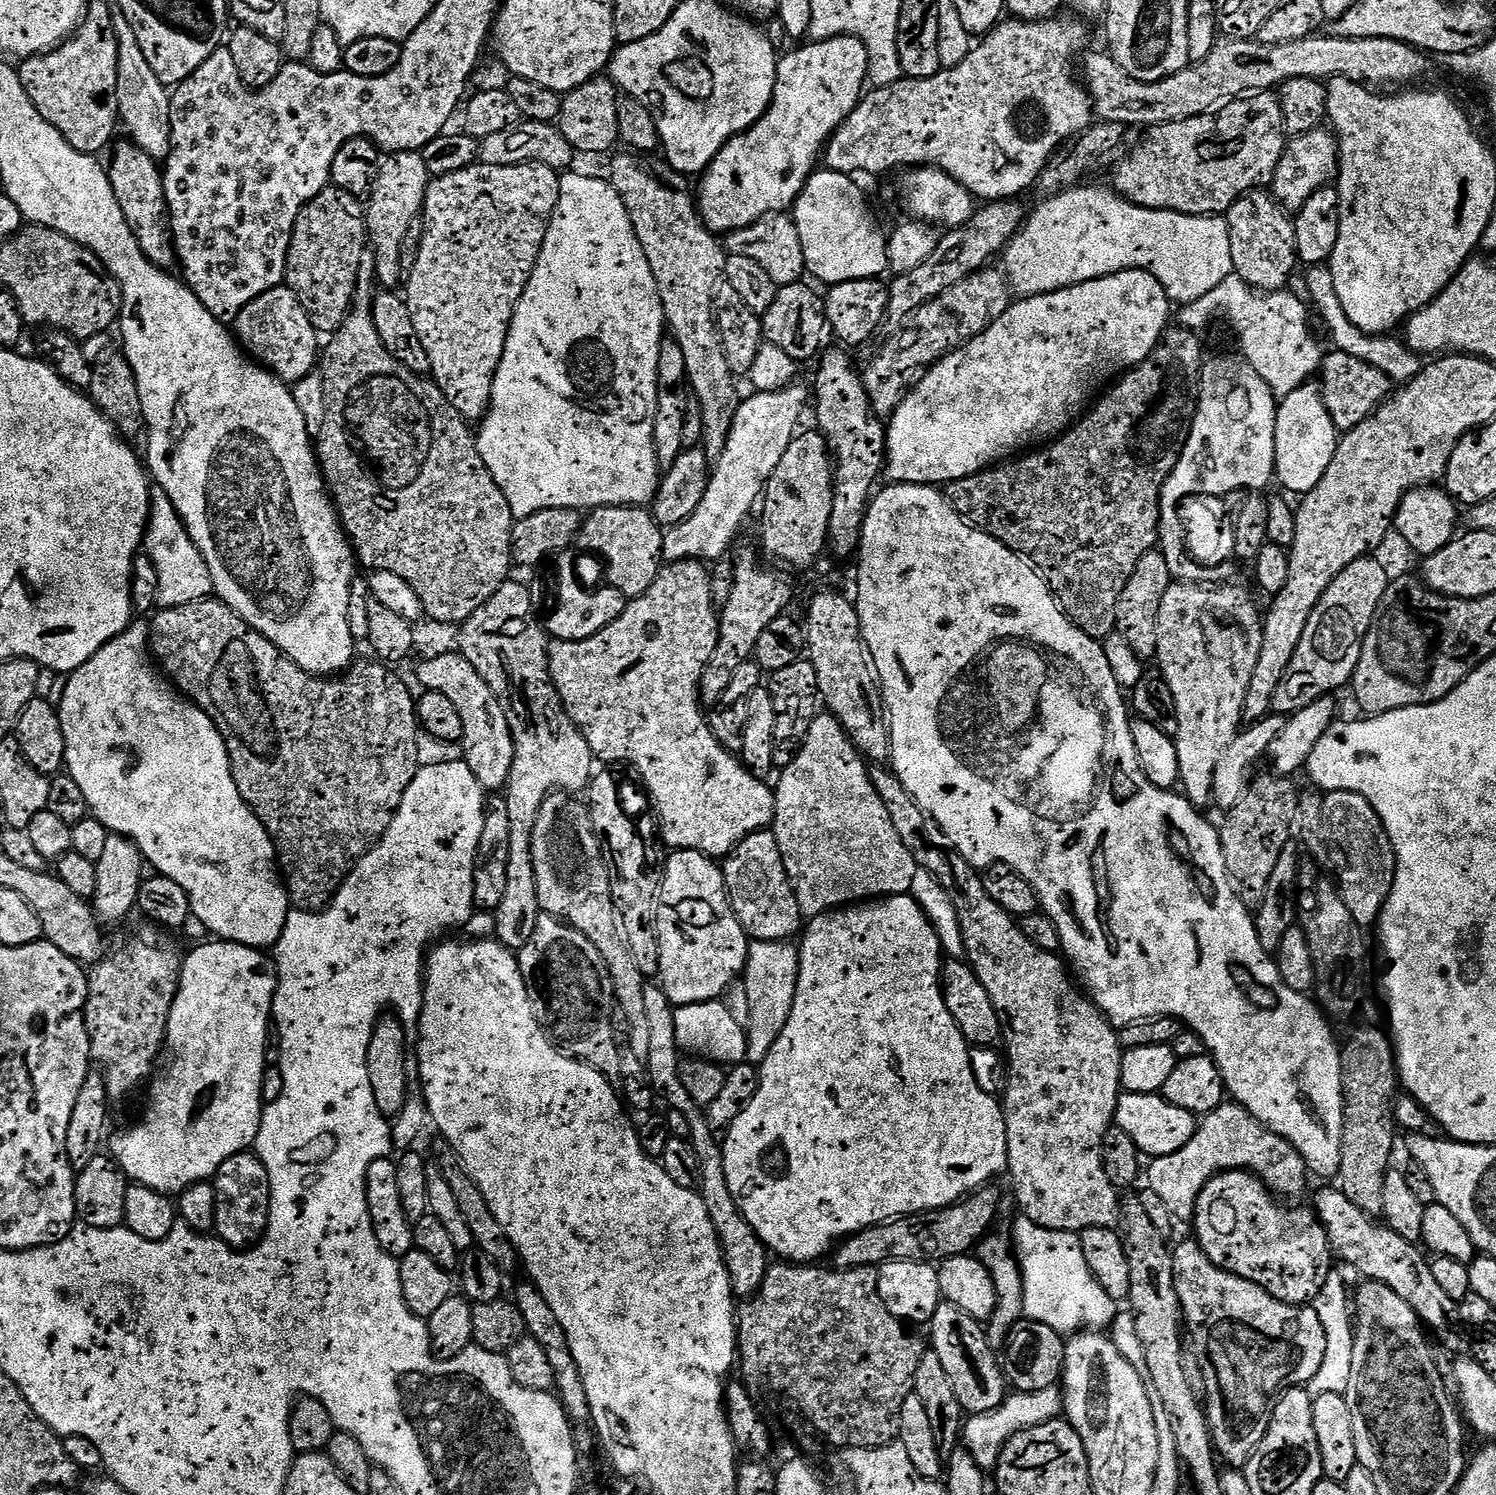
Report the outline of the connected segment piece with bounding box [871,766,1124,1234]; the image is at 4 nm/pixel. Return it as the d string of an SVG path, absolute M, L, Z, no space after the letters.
M873 767L871 774L872 785L878 790L882 802L886 802L886 810L890 810L890 820L894 822L894 828L898 830L898 836L902 838L902 842L908 847L912 857L916 859L917 869L934 874L934 878L938 878L938 882L946 890L946 894L950 894L950 902L954 902L954 910L958 914L958 926L962 930L966 963L976 971L982 986L986 986L986 994L990 994L990 1002L994 1006L994 1010L998 1010L1000 1021L1004 1023L1006 1049L1008 1048L1008 1052L1006 1051L1008 1088L1002 1097L1002 1107L1004 1109L1004 1117L1006 1118L1006 1146L1008 1147L1006 1176L1012 1179L1012 1192L1016 1195L1017 1206L1024 1211L1021 1212L1023 1219L1034 1222L1046 1230L1075 1232L1077 1234L1084 1232L1088 1228L1116 1228L1122 1220L1120 1213L1122 1200L1121 1197L1116 1197L1119 1196L1118 1189L1110 1182L1110 1178L1106 1178L1106 1170L1102 1170L1102 1150L1100 1148L1104 1145L1104 1139L1109 1128L1113 1127L1116 1118L1116 1107L1120 1105L1122 1095L1120 1075L1122 1074L1124 1052L1120 1046L1120 1037L1117 1029L1112 1021L1081 991L1077 981L1070 975L1065 961L1057 953L1038 950L1038 946L1034 946L1034 942L1029 942L1026 934L1022 934L1017 917L1012 916L1006 910L1002 910L1002 906L998 906L998 902L994 902L994 898L990 898L990 894L986 894L983 875L974 865L966 862L966 858L962 858L962 854L953 846L950 838L946 838L946 834L934 823L931 816L919 808L916 804L916 799L908 793L906 786L902 786L902 782L897 778L891 767Z

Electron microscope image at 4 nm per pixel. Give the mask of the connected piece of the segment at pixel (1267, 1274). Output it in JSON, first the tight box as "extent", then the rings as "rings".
{"extent":[1194,1170,1334,1306],"rings":[[[1247,1170],[1219,1172],[1204,1184],[1196,1203],[1194,1239],[1202,1246],[1206,1258],[1214,1262],[1214,1266],[1254,1281],[1282,1302],[1308,1306],[1313,1303],[1327,1275],[1334,1269],[1332,1247],[1326,1238],[1326,1230],[1311,1207],[1283,1208],[1279,1203],[1283,1204],[1268,1191],[1259,1176],[1253,1176]]]}

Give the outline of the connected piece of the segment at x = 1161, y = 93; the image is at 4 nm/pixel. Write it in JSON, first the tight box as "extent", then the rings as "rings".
{"extent":[1083,34,1429,130],"rings":[[[1313,34],[1281,44],[1264,44],[1259,38],[1220,38],[1217,39],[1214,50],[1210,50],[1210,54],[1202,58],[1202,62],[1189,63],[1188,67],[1178,70],[1178,74],[1170,74],[1158,82],[1142,82],[1130,78],[1130,74],[1126,74],[1126,70],[1122,70],[1122,66],[1118,66],[1118,62],[1114,62],[1107,51],[1091,52],[1083,57],[1083,79],[1092,98],[1095,115],[1110,124],[1141,124],[1141,129],[1144,130],[1155,124],[1201,116],[1230,100],[1238,100],[1245,94],[1275,89],[1290,78],[1314,78],[1327,82],[1333,76],[1341,76],[1350,78],[1350,82],[1368,86],[1412,86],[1415,85],[1412,84],[1415,80],[1420,80],[1427,74],[1429,60],[1419,48],[1390,38],[1338,38],[1327,34]]]}

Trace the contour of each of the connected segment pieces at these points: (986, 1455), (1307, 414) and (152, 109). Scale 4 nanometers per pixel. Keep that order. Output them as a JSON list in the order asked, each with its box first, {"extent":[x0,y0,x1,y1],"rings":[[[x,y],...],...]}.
[{"extent":[962,1387,1064,1470],"rings":[[[1059,1387],[1037,1392],[1016,1392],[1009,1395],[1004,1403],[999,1404],[994,1410],[983,1412],[977,1416],[969,1415],[965,1419],[962,1425],[963,1447],[973,1456],[974,1462],[980,1468],[983,1470],[995,1469],[1006,1442],[1010,1442],[1010,1438],[1014,1438],[1014,1434],[1055,1420],[1063,1411],[1064,1394]]]},{"extent":[1275,383,1338,494],"rings":[[[1315,383],[1303,384],[1294,394],[1283,397],[1276,409],[1276,475],[1275,483],[1281,484],[1288,492],[1303,494],[1314,490],[1330,466],[1338,443],[1338,433],[1326,406],[1322,394]]]},{"extent":[113,7,172,162],"rings":[[[113,7],[114,34],[118,38],[118,110],[119,123],[129,128],[132,143],[146,150],[150,158],[163,162],[170,154],[170,106],[172,98],[169,85],[158,82],[158,74],[146,62],[146,54],[142,54],[142,46],[138,46],[138,38],[134,38],[134,29],[126,22],[126,14]]]}]

